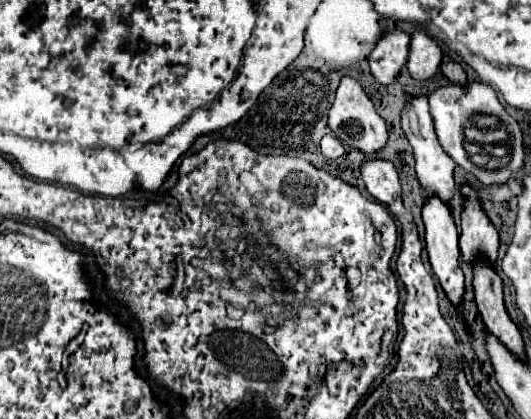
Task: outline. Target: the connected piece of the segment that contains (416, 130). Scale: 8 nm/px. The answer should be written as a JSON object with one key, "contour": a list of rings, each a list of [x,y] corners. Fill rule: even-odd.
{"contour":[[[416,96],[412,98],[410,106],[404,108],[402,112],[402,130],[414,150],[416,158],[416,174],[422,186],[424,198],[440,198],[444,204],[452,202],[452,196],[456,194],[456,182],[454,182],[454,160],[438,146],[438,138],[434,138],[434,124],[430,118],[428,110],[428,98],[426,96]]]}

